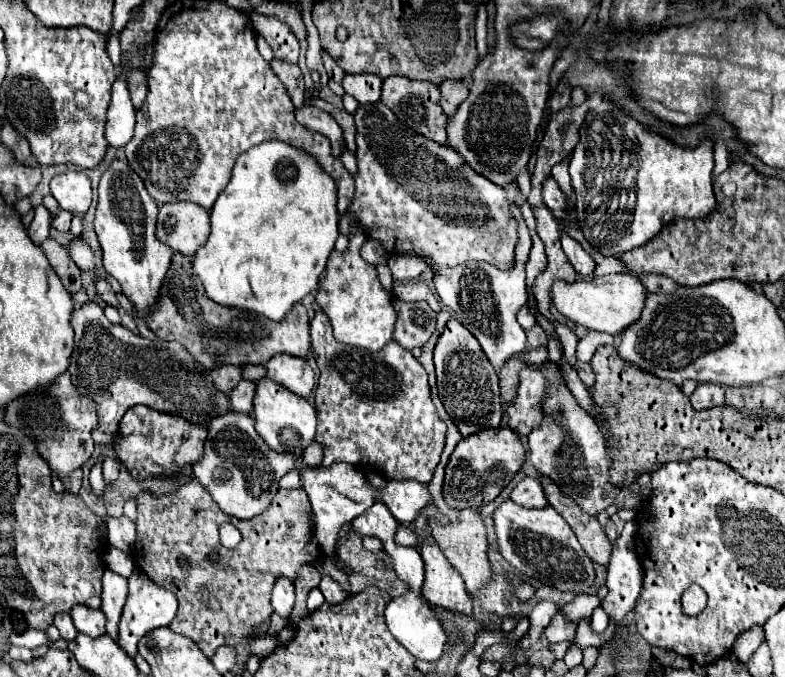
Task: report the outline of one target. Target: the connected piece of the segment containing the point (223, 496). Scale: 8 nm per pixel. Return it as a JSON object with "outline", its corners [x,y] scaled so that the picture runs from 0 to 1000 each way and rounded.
{"outline":[[[288,609],[265,626],[262,668],[257,679],[247,682],[247,703],[270,730],[273,742],[290,762],[321,765],[341,750],[349,730],[354,727],[357,706],[375,694],[375,674],[346,668],[341,656],[324,635],[324,620],[316,612]]]}

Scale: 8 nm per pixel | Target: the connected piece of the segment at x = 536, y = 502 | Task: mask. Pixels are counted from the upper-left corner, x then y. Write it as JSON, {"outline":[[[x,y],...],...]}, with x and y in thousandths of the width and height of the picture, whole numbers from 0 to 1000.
{"outline":[[[668,706],[657,715],[657,721],[650,730],[650,739],[668,750],[693,750],[698,747],[698,739],[690,727],[690,718],[683,706]]]}

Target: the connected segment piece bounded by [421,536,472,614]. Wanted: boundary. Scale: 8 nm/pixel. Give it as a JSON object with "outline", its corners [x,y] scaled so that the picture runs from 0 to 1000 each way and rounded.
{"outline":[[[550,792],[540,798],[540,817],[536,820],[543,833],[543,857],[538,866],[540,883],[566,901],[599,907],[601,880],[594,871],[591,854],[571,830],[571,824],[566,824],[566,815],[562,815]]]}

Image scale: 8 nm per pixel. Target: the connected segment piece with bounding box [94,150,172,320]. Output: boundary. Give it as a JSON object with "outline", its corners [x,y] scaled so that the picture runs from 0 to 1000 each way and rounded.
{"outline":[[[155,222],[148,225],[148,236],[135,248],[125,275],[125,304],[120,322],[120,340],[130,366],[130,390],[135,405],[145,408],[155,419],[155,431],[173,449],[176,467],[183,473],[189,452],[199,449],[209,402],[214,399],[219,366],[199,355],[199,319],[201,301],[191,292],[181,263],[168,251]]]}

